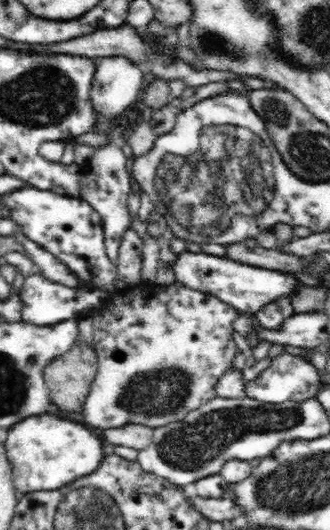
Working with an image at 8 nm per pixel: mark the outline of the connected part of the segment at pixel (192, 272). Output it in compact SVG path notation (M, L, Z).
M188 250L176 255L172 271L180 285L210 293L218 297L220 301L233 306L240 313L258 312L268 302L274 302L278 298L292 294L294 286L298 286L298 280L282 272L272 272L269 269L238 263L226 256L212 256Z

